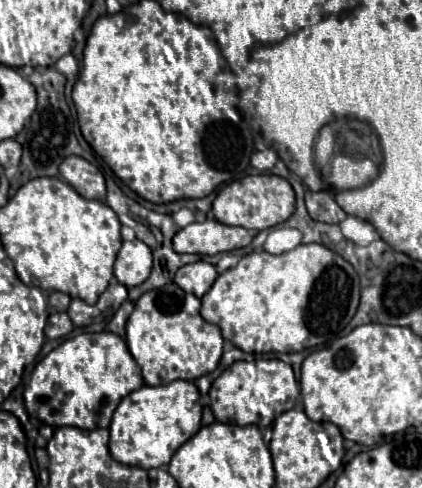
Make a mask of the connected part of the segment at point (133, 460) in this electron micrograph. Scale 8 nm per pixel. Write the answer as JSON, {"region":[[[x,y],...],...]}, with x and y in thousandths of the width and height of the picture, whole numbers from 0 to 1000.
{"region":[[[408,781],[379,793],[341,789],[336,797],[294,814],[280,838],[270,842],[261,867],[265,941],[346,965],[398,953],[417,920],[474,879],[479,834],[469,826],[469,814],[474,805],[450,781]]]}

